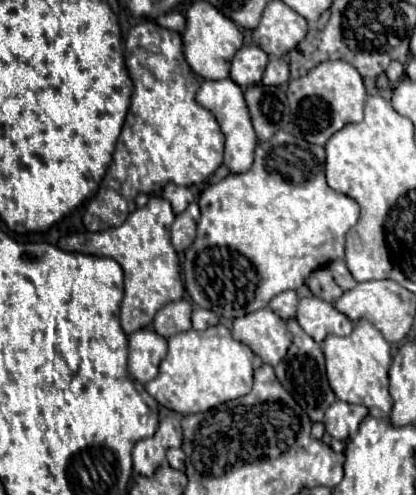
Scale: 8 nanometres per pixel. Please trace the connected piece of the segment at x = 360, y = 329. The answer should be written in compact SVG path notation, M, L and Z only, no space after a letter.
M366 319L356 321L354 331L348 337L328 335L322 341L322 351L326 355L328 383L340 401L358 403L366 405L368 409L380 409L382 413L390 413L392 409L392 397L388 393L388 369L392 365L390 343L372 323L368 323Z

